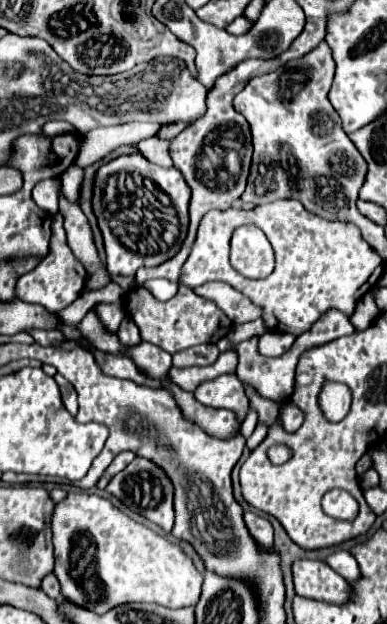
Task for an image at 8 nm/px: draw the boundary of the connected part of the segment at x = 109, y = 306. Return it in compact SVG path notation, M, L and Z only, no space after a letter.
M99 303L97 309L99 313L99 319L103 321L103 325L109 329L109 331L117 331L119 323L123 321L123 317L127 315L125 313L125 307L121 303Z

